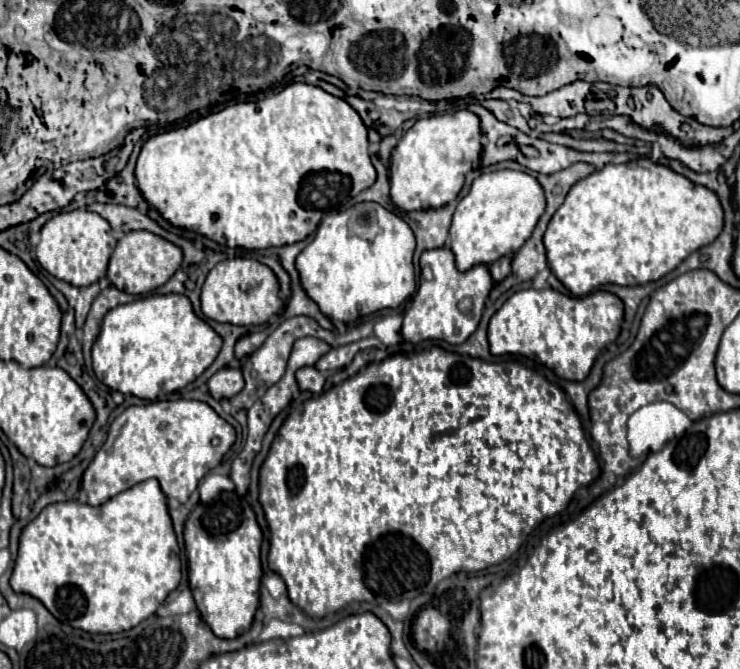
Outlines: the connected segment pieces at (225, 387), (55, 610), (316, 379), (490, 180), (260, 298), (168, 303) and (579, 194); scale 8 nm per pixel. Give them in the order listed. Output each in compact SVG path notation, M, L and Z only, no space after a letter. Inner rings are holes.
M221 368L217 374L213 374L207 382L209 394L215 400L221 398L233 398L243 390L243 376L239 368Z
M145 480L117 494L101 506L79 502L55 502L25 526L19 542L19 556L11 574L11 588L17 594L37 598L61 624L89 634L131 630L151 614L179 586L179 546L167 512L167 498L157 480Z
M301 368L301 370L295 374L295 378L297 378L297 384L299 384L301 390L315 392L315 394L319 394L319 392L323 390L323 384L325 384L323 376L321 376L315 368Z
M497 170L481 174L461 202L451 220L449 248L455 254L457 268L467 272L479 264L493 264L497 258L513 256L533 232L537 220L545 212L545 196L541 184L521 170Z
M223 260L219 262L209 274L201 290L201 310L207 318L215 322L229 322L235 326L261 326L267 320L281 312L281 298L279 298L279 282L269 270L269 266L257 260Z
M183 294L147 296L131 304L115 306L103 318L101 334L93 344L93 372L111 390L133 394L143 400L157 400L159 394L171 394L185 388L197 376L201 376L215 360L221 350L221 336L201 318L195 316L191 302Z
M649 158L627 164L607 164L579 180L553 214L545 232L545 250L551 272L573 296L587 296L603 284L635 286L655 282L675 270L691 252L711 244L723 230L723 208L719 198L705 186L689 182L671 168L653 164Z

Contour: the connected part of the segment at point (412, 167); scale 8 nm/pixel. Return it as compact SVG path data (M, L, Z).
M461 110L455 114L417 120L391 154L391 200L403 210L441 208L459 196L465 176L479 162L479 156L481 128L479 118L473 112Z

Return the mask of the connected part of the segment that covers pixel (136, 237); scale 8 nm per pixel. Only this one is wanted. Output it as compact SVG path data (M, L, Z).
M135 230L135 232L125 234L117 242L117 246L111 254L111 260L109 260L107 278L117 290L139 296L139 294L147 294L155 288L163 286L177 272L181 260L183 260L183 254L175 244L171 244L171 242L163 240L161 236L151 234L147 230Z

